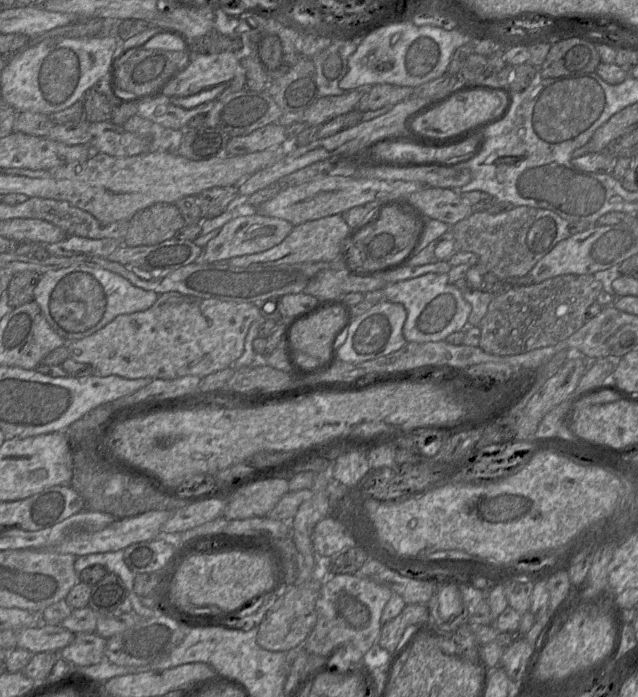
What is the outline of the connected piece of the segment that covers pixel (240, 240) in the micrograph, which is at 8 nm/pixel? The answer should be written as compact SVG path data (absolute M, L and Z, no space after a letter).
M258 213L252 215L239 215L225 223L218 234L209 240L202 248L201 261L214 263L231 257L254 254L266 251L279 243L292 231L293 225L283 219L266 217Z

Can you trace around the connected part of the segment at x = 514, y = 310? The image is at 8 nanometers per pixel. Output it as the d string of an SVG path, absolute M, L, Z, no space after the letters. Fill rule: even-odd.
M566 274L540 283L513 287L496 295L488 305L479 328L479 348L486 353L508 356L555 345L567 339L585 323L585 312L602 291L593 274Z

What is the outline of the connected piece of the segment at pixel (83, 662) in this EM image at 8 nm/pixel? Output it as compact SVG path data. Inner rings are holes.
M75 633L74 641L59 651L59 658L74 667L98 664L104 658L106 642L96 633Z

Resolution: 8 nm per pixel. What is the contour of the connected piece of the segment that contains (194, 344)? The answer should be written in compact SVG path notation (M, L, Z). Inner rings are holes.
M169 291L159 294L148 309L120 314L95 333L79 340L66 341L65 346L69 358L92 365L100 376L118 375L129 379L174 379L186 375L204 377L231 366L242 355L249 327L259 316L260 311L253 303L205 299Z

